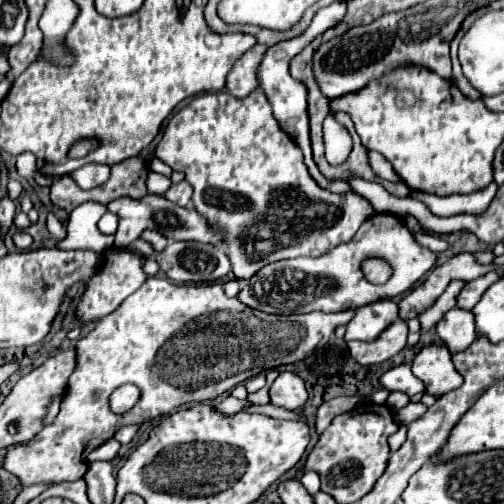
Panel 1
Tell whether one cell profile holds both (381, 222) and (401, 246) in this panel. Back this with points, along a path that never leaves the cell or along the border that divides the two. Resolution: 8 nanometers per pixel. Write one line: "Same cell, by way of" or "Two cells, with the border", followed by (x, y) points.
Same cell, by way of (389, 235)

